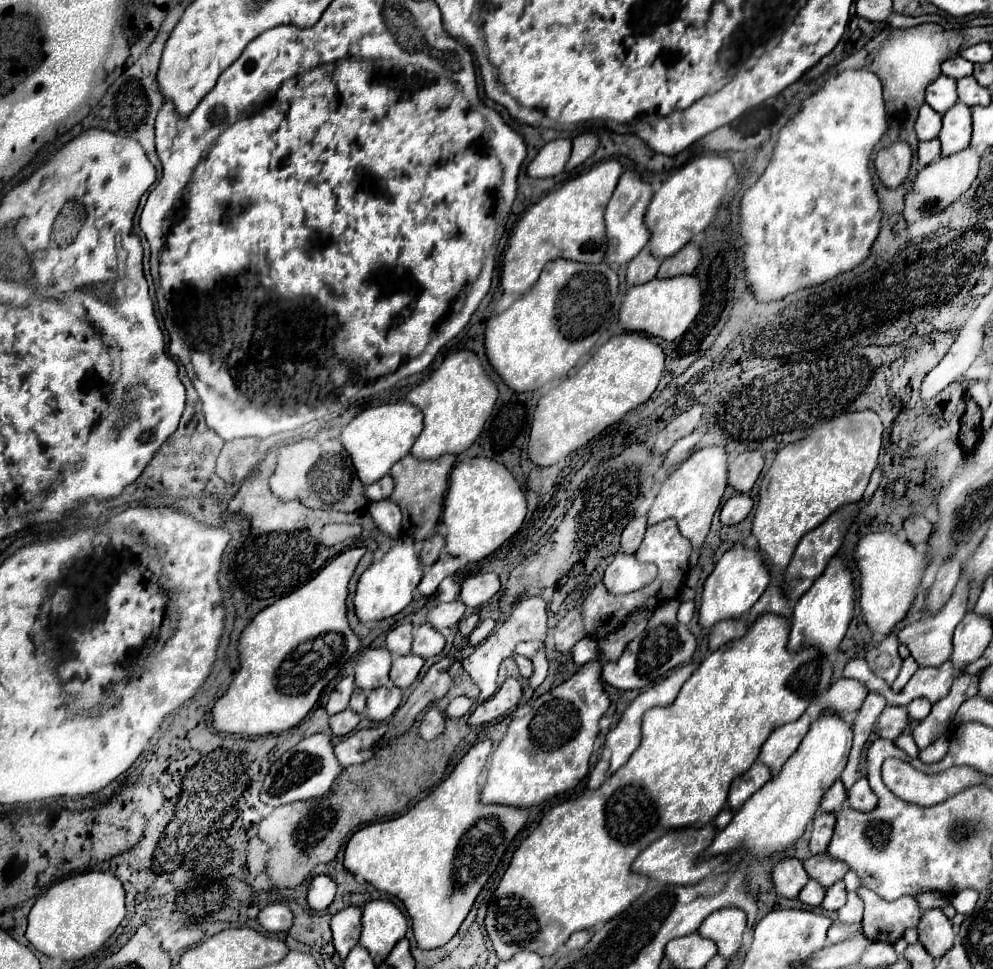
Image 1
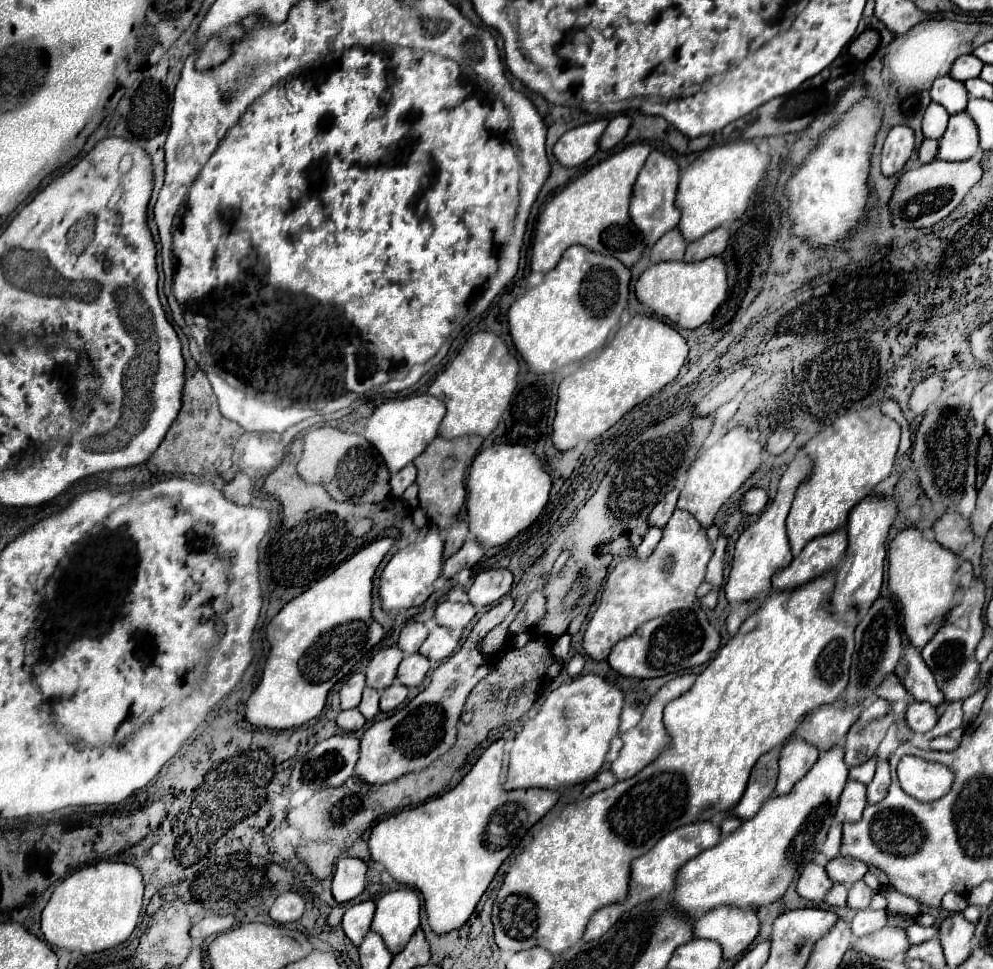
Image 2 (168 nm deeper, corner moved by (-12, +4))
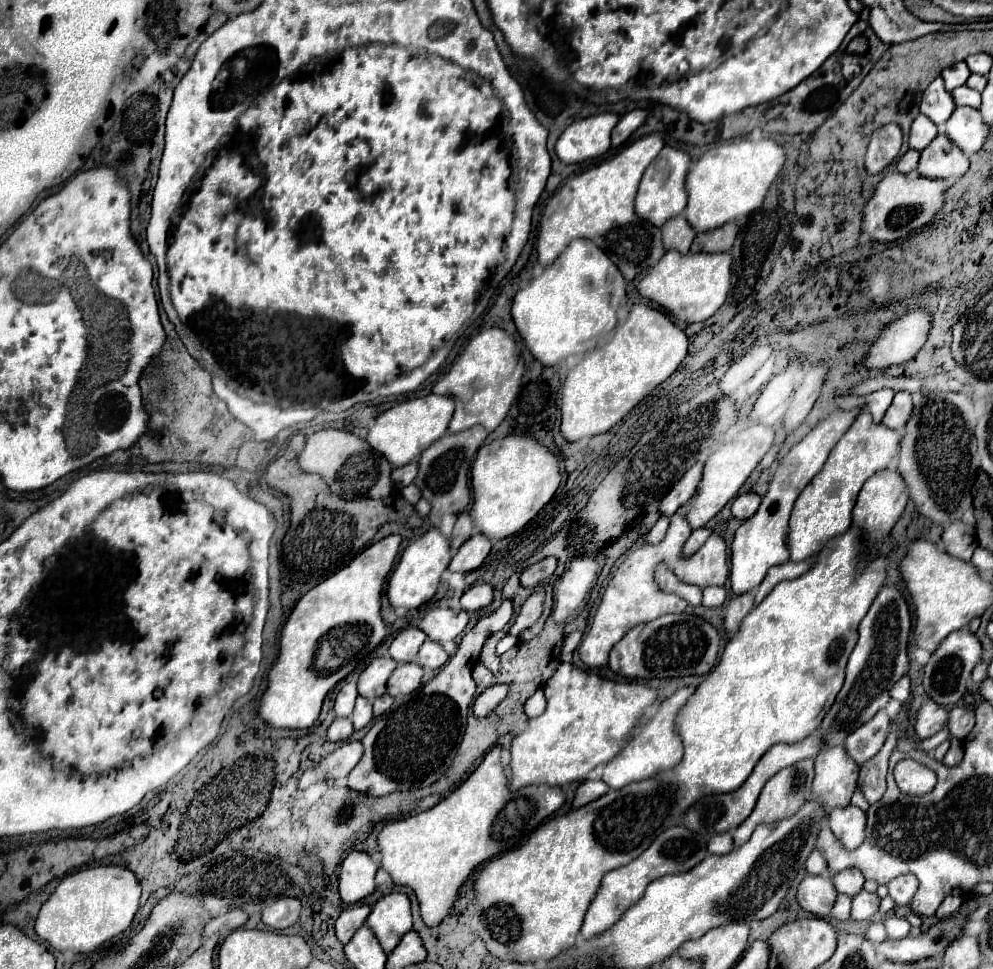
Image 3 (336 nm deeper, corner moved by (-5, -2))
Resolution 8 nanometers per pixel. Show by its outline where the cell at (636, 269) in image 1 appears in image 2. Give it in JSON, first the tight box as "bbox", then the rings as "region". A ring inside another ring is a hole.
{"bbox":[651,228,687,264],"region":[[[673,228],[665,236],[661,236],[651,248],[651,262],[657,264],[665,260],[683,260],[685,248],[687,248],[685,238],[681,236],[679,228]]]}

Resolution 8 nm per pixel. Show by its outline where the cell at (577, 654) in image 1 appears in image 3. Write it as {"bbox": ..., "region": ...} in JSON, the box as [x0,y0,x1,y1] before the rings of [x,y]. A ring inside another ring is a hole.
{"bbox":[608,614,720,678],"region":[[[668,614],[650,624],[634,626],[614,650],[610,650],[608,666],[614,674],[624,678],[670,678],[708,674],[716,664],[720,648],[720,634],[706,620],[692,614]]]}

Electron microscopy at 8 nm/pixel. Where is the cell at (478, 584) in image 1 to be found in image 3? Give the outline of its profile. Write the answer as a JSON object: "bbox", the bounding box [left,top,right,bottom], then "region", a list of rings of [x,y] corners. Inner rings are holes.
{"bbox":[460,582,494,612],"region":[[[476,582],[472,588],[464,592],[464,596],[460,598],[460,604],[464,610],[476,612],[490,606],[492,600],[494,600],[494,586],[488,582]]]}

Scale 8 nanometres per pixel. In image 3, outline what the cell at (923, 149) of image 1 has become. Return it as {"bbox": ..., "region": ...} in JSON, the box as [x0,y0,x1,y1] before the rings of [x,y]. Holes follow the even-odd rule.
{"bbox":[896,150,920,174],"region":[[[908,150],[896,164],[898,172],[906,174],[906,172],[914,172],[916,166],[918,166],[918,160],[920,160],[920,152],[918,150]]]}

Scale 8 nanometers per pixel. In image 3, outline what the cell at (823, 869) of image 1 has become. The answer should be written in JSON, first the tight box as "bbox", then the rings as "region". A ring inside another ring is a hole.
{"bbox":[832,868,864,896],"region":[[[846,868],[846,870],[832,876],[832,884],[834,884],[834,888],[838,892],[842,892],[846,896],[854,896],[854,894],[858,894],[862,890],[864,876],[856,868]]]}

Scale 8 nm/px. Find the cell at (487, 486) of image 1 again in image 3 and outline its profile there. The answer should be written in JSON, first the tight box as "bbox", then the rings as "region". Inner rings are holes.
{"bbox":[470,436,560,542],"region":[[[506,436],[482,446],[470,472],[474,496],[470,516],[474,520],[474,532],[484,534],[492,542],[502,540],[528,524],[550,502],[560,484],[556,456],[528,436]]]}

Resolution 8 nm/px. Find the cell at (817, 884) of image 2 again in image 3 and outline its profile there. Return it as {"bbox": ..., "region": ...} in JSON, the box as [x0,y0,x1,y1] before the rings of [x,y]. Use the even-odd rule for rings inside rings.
{"bbox":[796,874,838,918],"region":[[[806,874],[804,880],[798,886],[796,898],[798,898],[798,904],[806,912],[812,912],[820,918],[826,918],[826,916],[830,916],[836,894],[838,892],[834,892],[834,886],[832,886],[830,878]]]}

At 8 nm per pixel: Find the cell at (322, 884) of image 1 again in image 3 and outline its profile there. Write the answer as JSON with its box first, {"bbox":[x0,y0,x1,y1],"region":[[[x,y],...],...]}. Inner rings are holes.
{"bbox":[340,852,378,904],"region":[[[350,852],[340,866],[340,900],[344,904],[354,904],[374,890],[374,874],[378,864],[364,852]]]}

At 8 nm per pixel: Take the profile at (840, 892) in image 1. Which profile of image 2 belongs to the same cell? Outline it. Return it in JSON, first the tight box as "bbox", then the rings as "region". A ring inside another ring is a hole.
{"bbox":[847,880,875,910],"region":[[[859,880],[859,882],[855,882],[855,884],[849,888],[849,900],[847,900],[847,906],[849,906],[849,908],[855,908],[855,910],[869,908],[873,894],[875,894],[875,892],[873,892],[863,880]]]}

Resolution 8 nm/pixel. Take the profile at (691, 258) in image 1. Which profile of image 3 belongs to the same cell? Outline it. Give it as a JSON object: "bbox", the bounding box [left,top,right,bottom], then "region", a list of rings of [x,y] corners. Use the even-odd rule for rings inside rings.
{"bbox":[690,224,736,254],"region":[[[724,224],[722,228],[716,228],[716,230],[710,230],[710,232],[702,232],[694,238],[692,246],[690,246],[690,252],[692,254],[698,254],[698,252],[728,252],[730,246],[734,244],[734,238],[736,238],[736,224]]]}

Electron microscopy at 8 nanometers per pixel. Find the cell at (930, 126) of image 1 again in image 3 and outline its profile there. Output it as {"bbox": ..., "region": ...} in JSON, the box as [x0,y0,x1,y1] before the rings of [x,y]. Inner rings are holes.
{"bbox":[910,114,938,150],"region":[[[920,114],[916,120],[914,120],[914,124],[912,124],[912,132],[910,132],[910,148],[912,150],[924,150],[932,140],[934,140],[934,136],[938,134],[938,130],[936,130],[936,124],[928,118],[928,116],[924,116],[924,114]]]}

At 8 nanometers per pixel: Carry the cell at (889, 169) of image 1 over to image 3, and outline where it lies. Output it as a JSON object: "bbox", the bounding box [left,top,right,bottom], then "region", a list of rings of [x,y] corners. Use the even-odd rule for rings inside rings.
{"bbox":[866,124,902,174],"region":[[[886,124],[872,134],[868,152],[866,152],[866,170],[868,174],[880,174],[900,152],[902,130],[896,124]]]}

